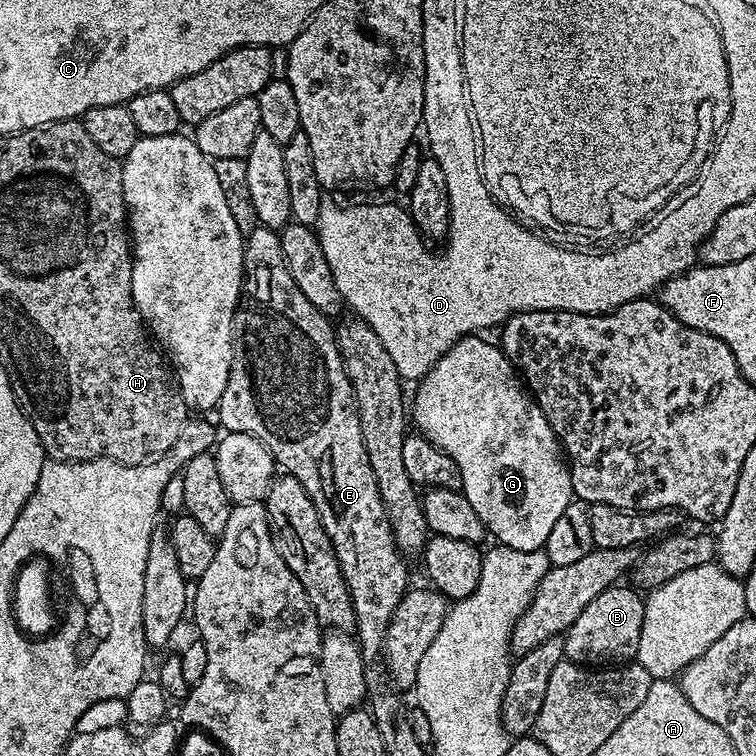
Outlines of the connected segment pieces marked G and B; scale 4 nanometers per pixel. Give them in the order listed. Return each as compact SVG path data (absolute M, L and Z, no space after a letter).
M480 334L463 336L457 344L450 346L450 350L446 350L446 354L442 354L442 358L438 358L438 362L434 362L434 366L425 374L424 379L415 385L416 397L413 400L411 397L410 400L410 424L411 427L412 424L416 427L413 429L419 435L426 437L434 446L441 448L446 454L450 454L450 458L454 458L454 462L462 474L460 488L465 498L470 502L470 506L474 506L474 514L478 514L478 518L482 518L489 537L497 536L500 539L497 541L505 548L539 552L543 549L546 538L550 536L550 529L554 526L554 522L558 522L562 510L566 510L566 506L572 503L574 499L572 474L561 449L560 439L554 434L544 411L536 405L536 401L532 399L527 387L522 383L516 367L506 359L504 351L500 347L493 341L491 344L490 341L483 340L484 338Z
M613 586L598 594L563 633L564 659L581 666L616 666L621 662L635 661L638 638L642 638L645 597L632 586L620 587L622 586Z

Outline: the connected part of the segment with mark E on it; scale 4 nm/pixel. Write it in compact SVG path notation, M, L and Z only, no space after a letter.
M258 226L254 231L247 233L244 241L244 283L240 289L240 302L236 306L236 313L232 319L232 365L230 366L230 378L226 382L226 390L222 394L218 405L219 412L220 420L218 419L218 424L224 432L245 432L254 438L258 438L270 450L273 461L279 467L281 464L284 467L281 469L287 475L298 478L298 482L302 482L302 486L306 490L308 497L314 502L314 506L320 515L320 521L324 524L326 534L334 546L334 554L338 558L338 566L342 570L354 606L354 614L356 615L354 632L358 637L358 643L361 649L364 650L369 650L368 648L381 649L394 610L405 592L409 591L408 568L404 565L405 557L394 542L394 534L390 530L388 515L384 509L382 498L378 494L378 486L374 482L370 462L366 458L366 446L362 442L360 415L356 409L356 400L352 397L352 383L348 381L348 376L344 372L344 363L336 345L333 321L325 316L323 312L318 311L306 298L306 294L302 294L302 290L298 290L294 278L290 278L290 270L286 266L284 255L280 249L280 233L275 228Z

